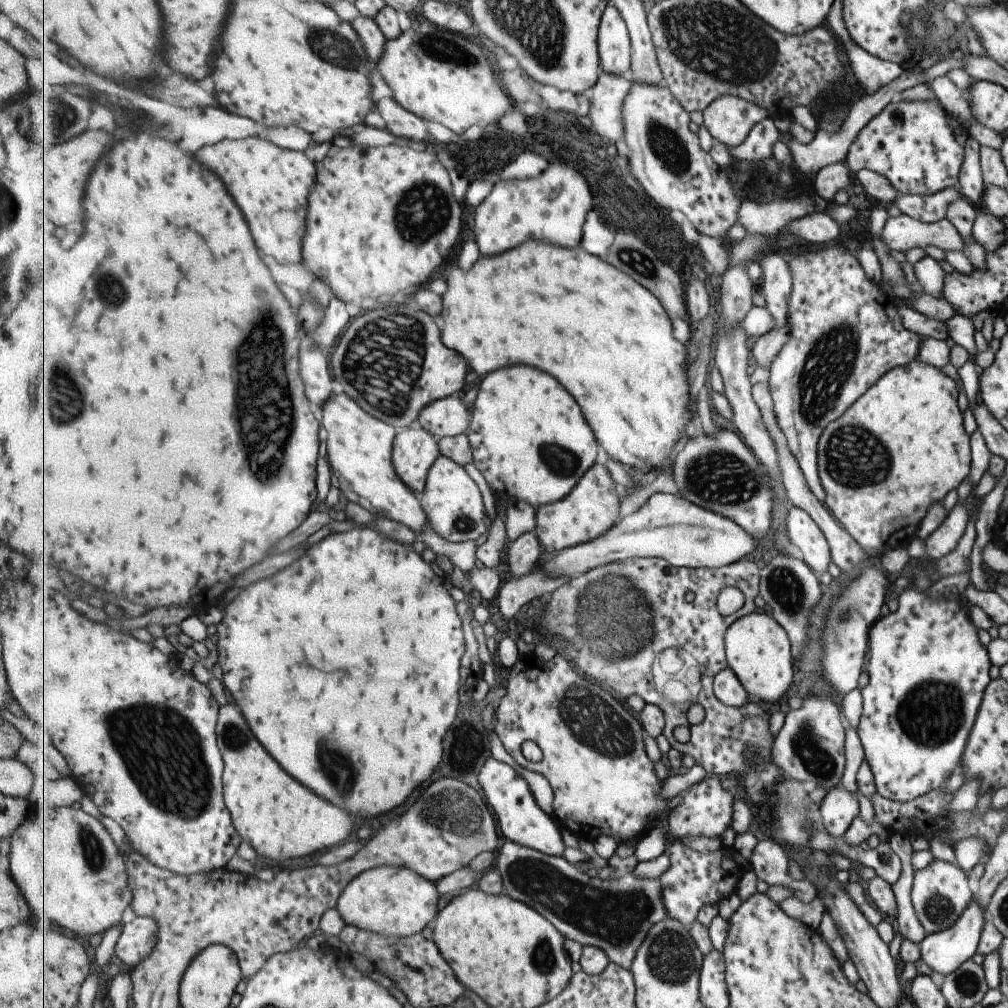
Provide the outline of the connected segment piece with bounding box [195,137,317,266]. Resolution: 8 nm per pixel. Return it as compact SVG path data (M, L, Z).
M251 137L205 146L195 158L201 158L201 162L207 164L205 168L225 178L225 186L229 186L229 192L237 198L241 210L245 210L249 226L253 226L253 238L257 238L261 252L285 266L303 264L301 244L307 230L307 202L317 180L317 166L305 152L283 150L267 140Z

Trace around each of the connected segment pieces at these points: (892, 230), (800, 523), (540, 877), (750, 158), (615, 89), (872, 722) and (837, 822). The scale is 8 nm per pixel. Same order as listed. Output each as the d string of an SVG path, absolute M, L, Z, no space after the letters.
M907 215L898 217L887 217L885 224L879 232L879 241L885 245L888 250L898 250L904 252L909 248L923 248L931 245L940 248L940 250L961 251L965 253L968 248L962 246L962 240L953 225L945 218L934 223L922 223Z
M791 506L786 525L791 542L798 546L804 563L818 576L829 568L830 550L819 527L799 507Z
M506 840L499 851L495 868L503 877L505 892L518 901L532 906L548 918L567 938L578 940L583 946L602 948L617 964L631 969L637 951L657 923L669 918L663 893L664 884L660 878L643 879L628 874L615 880L607 879L602 872L581 872L564 857L554 857L544 852Z
M768 117L758 122L743 144L728 146L729 154L734 156L737 162L752 163L773 157L774 142L783 138L784 135L771 119L771 117Z
M601 69L597 84L590 91L590 120L595 130L612 143L624 140L624 102L631 93L630 76Z
M905 587L899 595L896 595L897 609L886 616L880 616L868 630L868 660L866 665L867 684L860 688L862 698L861 716L858 726L855 728L867 766L869 766L876 793L887 800L895 800L898 803L912 801L929 791L939 789L952 775L952 772L960 766L962 750L967 734L972 727L981 697L989 679L991 663L986 651L986 646L977 639L978 628L971 623L968 617L968 605L966 600L959 596L945 597L943 599L930 599L922 591Z
M841 784L832 786L822 798L818 809L825 832L832 837L841 837L852 819L859 814L857 793L846 791Z

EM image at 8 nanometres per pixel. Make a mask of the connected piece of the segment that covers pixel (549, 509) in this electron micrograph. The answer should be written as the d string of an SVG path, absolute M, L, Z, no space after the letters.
M595 464L563 501L537 508L536 535L544 544L546 552L561 552L563 549L594 541L620 521L622 498L620 488L604 464Z

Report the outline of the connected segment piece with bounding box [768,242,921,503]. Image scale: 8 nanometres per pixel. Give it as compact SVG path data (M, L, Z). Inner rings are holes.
M837 242L830 248L807 251L789 261L794 280L789 303L791 338L781 349L770 368L769 385L779 426L786 434L793 454L799 461L801 472L811 494L820 503L824 492L816 469L817 439L827 424L835 420L851 402L863 396L882 374L905 363L916 360L920 338L901 326L893 299L878 284L865 278L859 261Z

